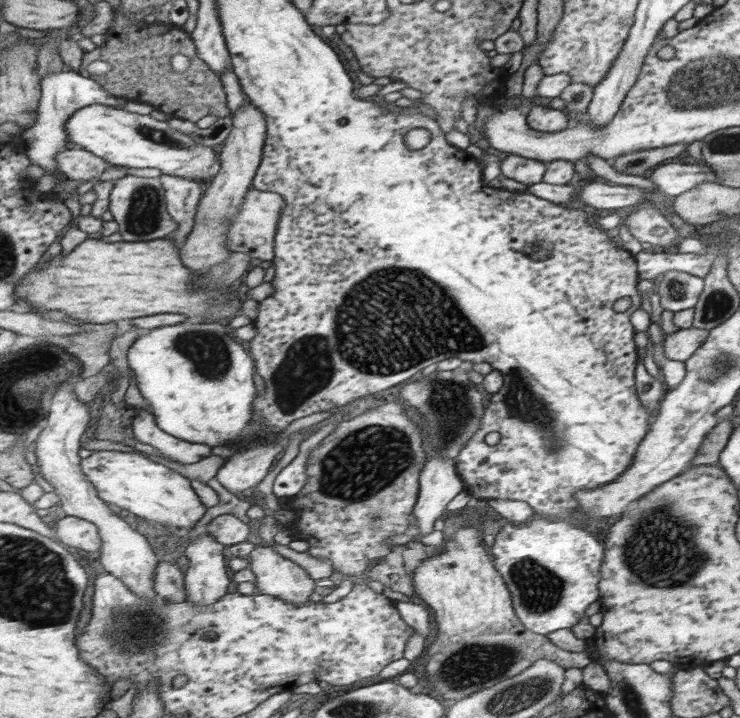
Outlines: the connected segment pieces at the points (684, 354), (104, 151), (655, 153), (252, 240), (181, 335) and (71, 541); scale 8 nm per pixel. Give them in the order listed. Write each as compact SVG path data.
M705 328L679 329L668 334L664 342L664 354L670 360L687 361L706 341L709 331Z
M97 104L78 110L67 122L69 139L82 149L89 150L112 164L130 168L158 168L163 175L174 175L200 181L208 185L223 170L222 160L218 161L219 148L198 144L191 135L172 128L168 121L156 120L150 115L142 115L110 105Z
M672 144L660 148L652 148L643 151L636 151L630 154L617 156L612 159L612 168L620 174L632 174L632 176L643 176L650 168L658 166L668 158L674 158L682 154L686 146L682 144Z
M252 188L239 214L232 220L229 230L229 247L234 252L244 252L262 261L274 262L277 255L277 234L286 205L283 194Z
M183 322L147 330L129 353L131 368L136 372L138 388L154 412L159 425L170 434L189 443L226 446L241 436L252 421L255 402L259 398L256 368L250 352L234 338L227 323Z
M67 515L59 521L57 531L60 540L68 546L88 553L101 553L103 550L103 536L95 522Z

